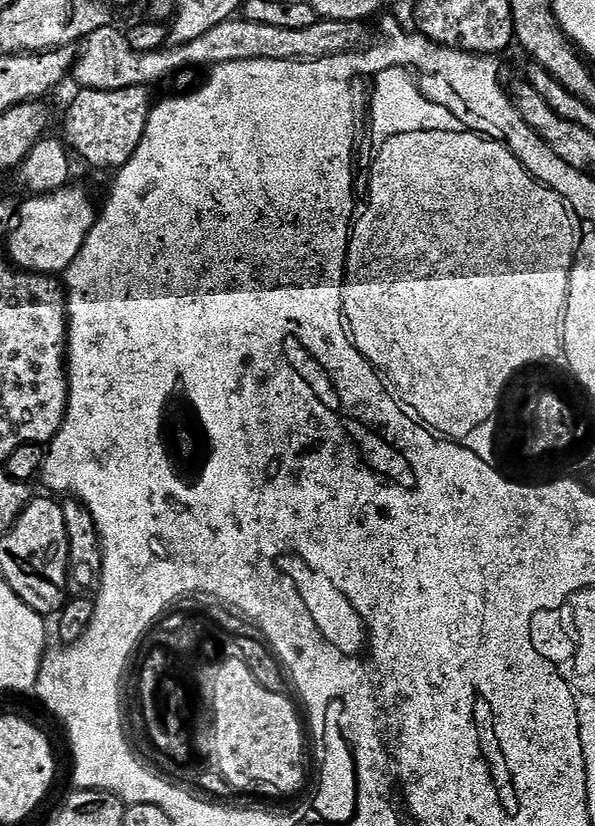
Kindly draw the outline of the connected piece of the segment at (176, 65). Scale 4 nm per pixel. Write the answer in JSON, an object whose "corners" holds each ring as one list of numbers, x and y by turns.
{"corners":[[233,18,226,22,218,22,218,26,206,30,206,34,199,35,192,42,174,44,157,49,156,52,139,52,130,46,127,35,119,32,116,26,109,26,98,30,93,36,87,37,83,45,84,56,79,57,74,68,74,76,87,87,108,89,116,91,122,87,138,86,139,84,155,85,155,80,162,80,182,68,190,66,207,69,209,66,225,64,226,62,242,62,243,60,257,60,258,58,270,58,271,60,321,60,327,56,343,56,353,46,360,46,364,40,365,25,359,20,354,22,342,22,341,20,317,19,314,26,306,26,303,30,286,30,282,26,266,26,263,22,250,22,243,18]]}

